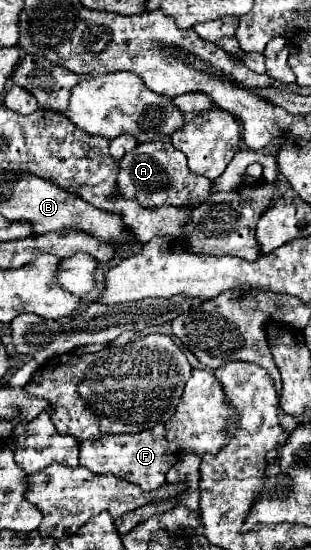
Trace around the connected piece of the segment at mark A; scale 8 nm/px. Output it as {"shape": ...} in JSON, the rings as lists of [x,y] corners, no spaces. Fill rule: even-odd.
{"shape":[[[165,138],[163,142],[147,142],[139,144],[135,150],[119,160],[119,174],[117,174],[117,196],[137,200],[141,206],[183,206],[191,202],[195,208],[201,202],[207,202],[213,194],[213,180],[201,178],[187,168],[187,158],[183,152],[171,146],[171,140]]]}

